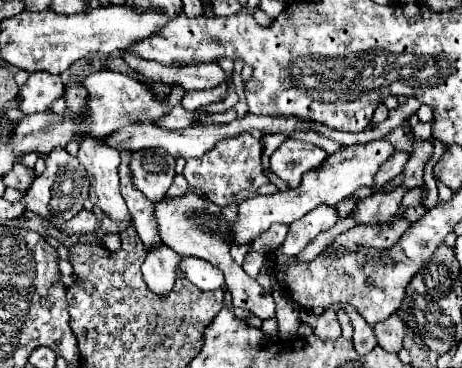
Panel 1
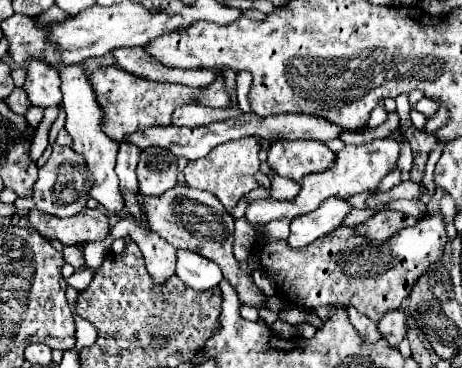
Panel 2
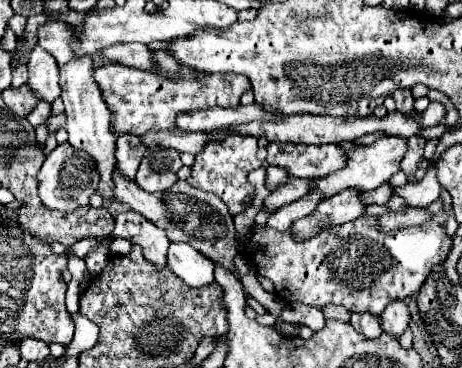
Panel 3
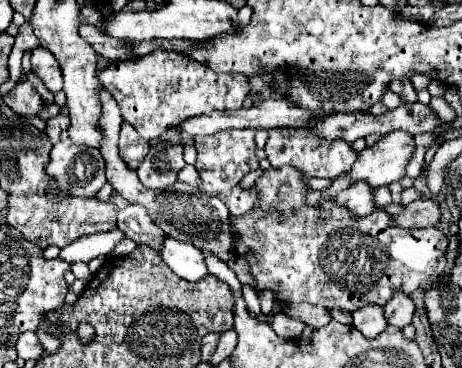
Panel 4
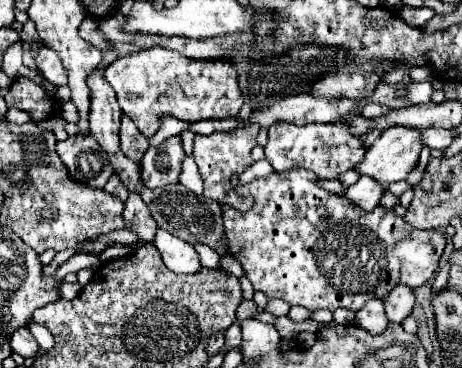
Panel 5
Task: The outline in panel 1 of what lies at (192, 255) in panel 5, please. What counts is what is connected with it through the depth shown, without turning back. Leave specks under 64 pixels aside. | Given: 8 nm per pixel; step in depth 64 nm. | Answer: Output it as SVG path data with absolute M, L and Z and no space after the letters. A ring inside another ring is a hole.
M184 256L180 260L180 268L184 272L184 278L190 280L200 290L216 290L224 286L224 274L220 272L220 268L208 264L206 260Z

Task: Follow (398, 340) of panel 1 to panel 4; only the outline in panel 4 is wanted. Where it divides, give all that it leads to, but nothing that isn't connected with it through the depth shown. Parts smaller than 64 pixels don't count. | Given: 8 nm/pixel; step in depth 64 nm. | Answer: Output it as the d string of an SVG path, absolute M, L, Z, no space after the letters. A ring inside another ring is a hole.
M396 292L396 296L392 296L392 300L388 300L388 304L384 306L384 316L388 324L396 328L404 328L406 324L410 324L412 314L414 314L414 302L410 300L410 296L404 296L404 292Z

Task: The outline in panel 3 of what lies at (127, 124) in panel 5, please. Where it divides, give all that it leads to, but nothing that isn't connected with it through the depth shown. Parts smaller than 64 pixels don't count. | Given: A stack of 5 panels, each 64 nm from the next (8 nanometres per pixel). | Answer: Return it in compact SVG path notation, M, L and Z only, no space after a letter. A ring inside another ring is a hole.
M120 134L118 142L116 142L116 166L120 168L120 172L126 178L134 178L136 176L136 168L140 166L140 160L144 156L144 152L148 150L148 146L140 144L138 136L132 134Z

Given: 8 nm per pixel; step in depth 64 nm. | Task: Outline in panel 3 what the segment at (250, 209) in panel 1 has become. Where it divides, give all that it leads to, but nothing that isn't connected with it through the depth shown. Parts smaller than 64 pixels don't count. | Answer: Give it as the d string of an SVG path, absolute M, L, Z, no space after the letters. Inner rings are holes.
M382 136L372 146L360 146L358 150L350 150L348 164L340 172L334 172L332 176L314 180L314 190L324 192L326 196L334 196L346 188L358 188L362 192L374 190L374 188L386 184L396 172L400 172L400 162L402 162L406 150L408 150L408 140L404 140L402 136Z

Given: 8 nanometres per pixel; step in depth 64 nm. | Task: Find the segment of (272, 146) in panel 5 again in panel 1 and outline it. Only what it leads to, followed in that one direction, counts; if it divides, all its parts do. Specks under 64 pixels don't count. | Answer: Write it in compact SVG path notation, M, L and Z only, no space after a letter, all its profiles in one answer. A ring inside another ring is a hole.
M286 138L270 156L270 172L282 178L290 188L300 184L300 176L312 168L318 168L328 154L308 142Z

